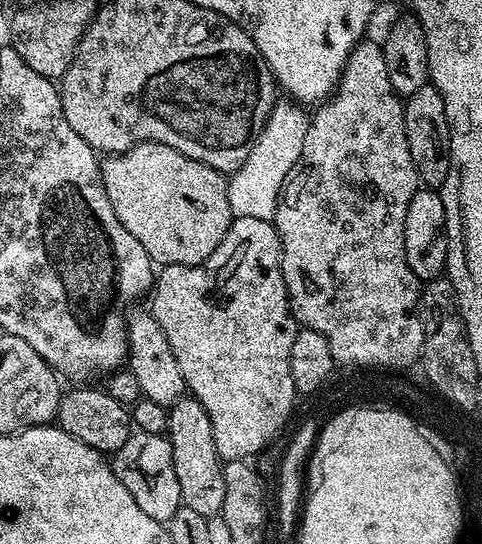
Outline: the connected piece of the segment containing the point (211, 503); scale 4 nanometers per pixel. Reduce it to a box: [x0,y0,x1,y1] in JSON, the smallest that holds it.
[167,396,225,518]

